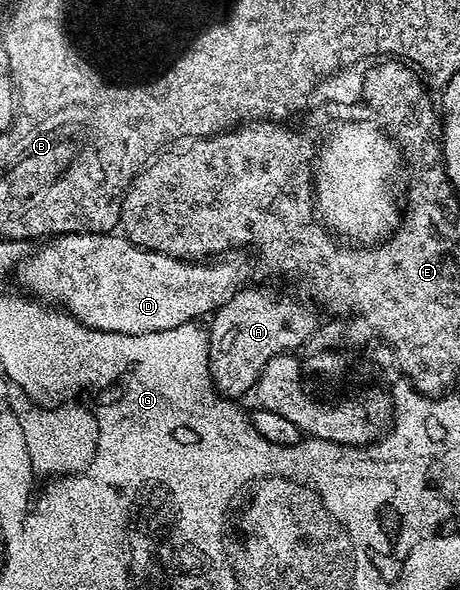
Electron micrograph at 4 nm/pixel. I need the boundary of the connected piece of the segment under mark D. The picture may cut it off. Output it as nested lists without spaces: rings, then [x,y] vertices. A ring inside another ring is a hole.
[[[113,232],[62,233],[43,240],[39,245],[42,246],[31,257],[23,256],[17,266],[23,287],[31,289],[26,291],[43,302],[61,307],[75,321],[90,329],[115,335],[141,337],[152,331],[168,331],[195,319],[202,319],[198,317],[205,313],[206,316],[213,314],[215,309],[228,303],[228,299],[232,299],[240,285],[238,279],[242,267],[234,255],[226,255],[221,259],[181,261],[178,257],[142,249],[127,241],[125,236],[115,235]]]

